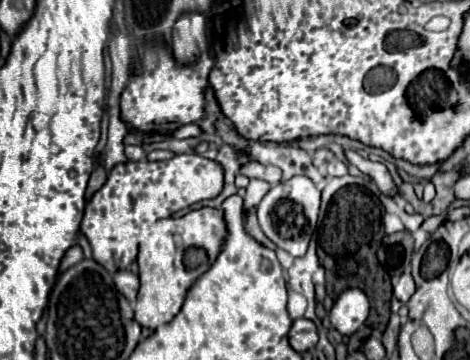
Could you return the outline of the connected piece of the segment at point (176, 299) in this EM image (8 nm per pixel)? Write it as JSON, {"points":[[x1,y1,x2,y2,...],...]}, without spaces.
{"points":[[198,209,190,211,178,219,162,219,156,223,156,229,148,239,140,241,138,253,138,275,140,291,136,301,136,321,156,331,160,325,166,325,180,311,186,291,190,285,210,267,210,261,216,259,220,245,226,235,226,225,220,209]]}

